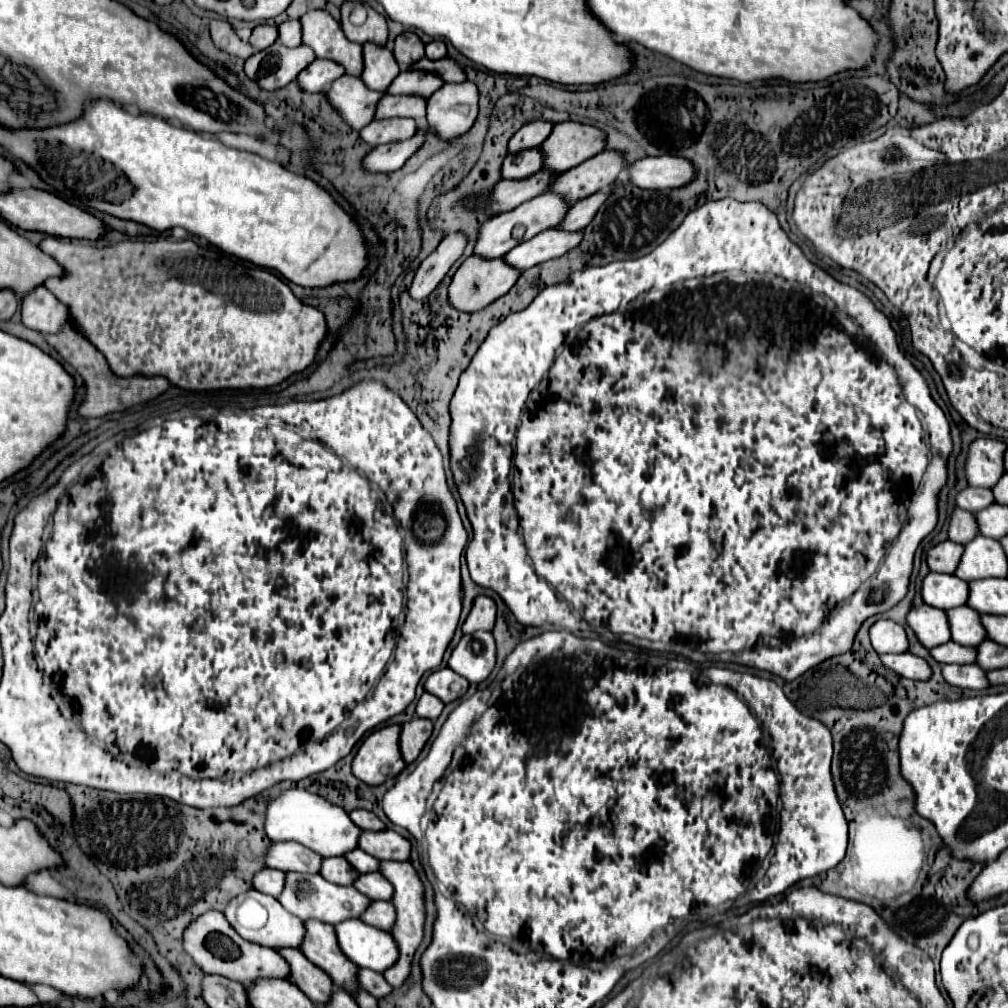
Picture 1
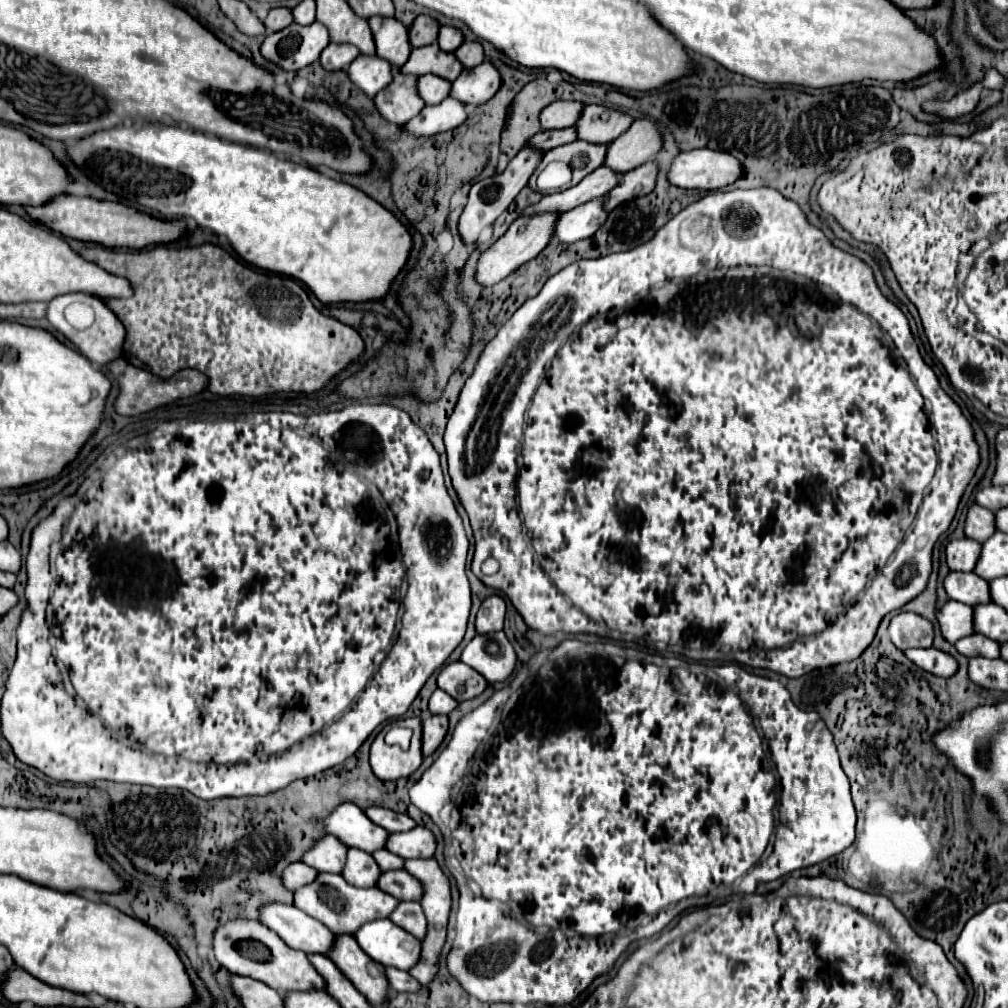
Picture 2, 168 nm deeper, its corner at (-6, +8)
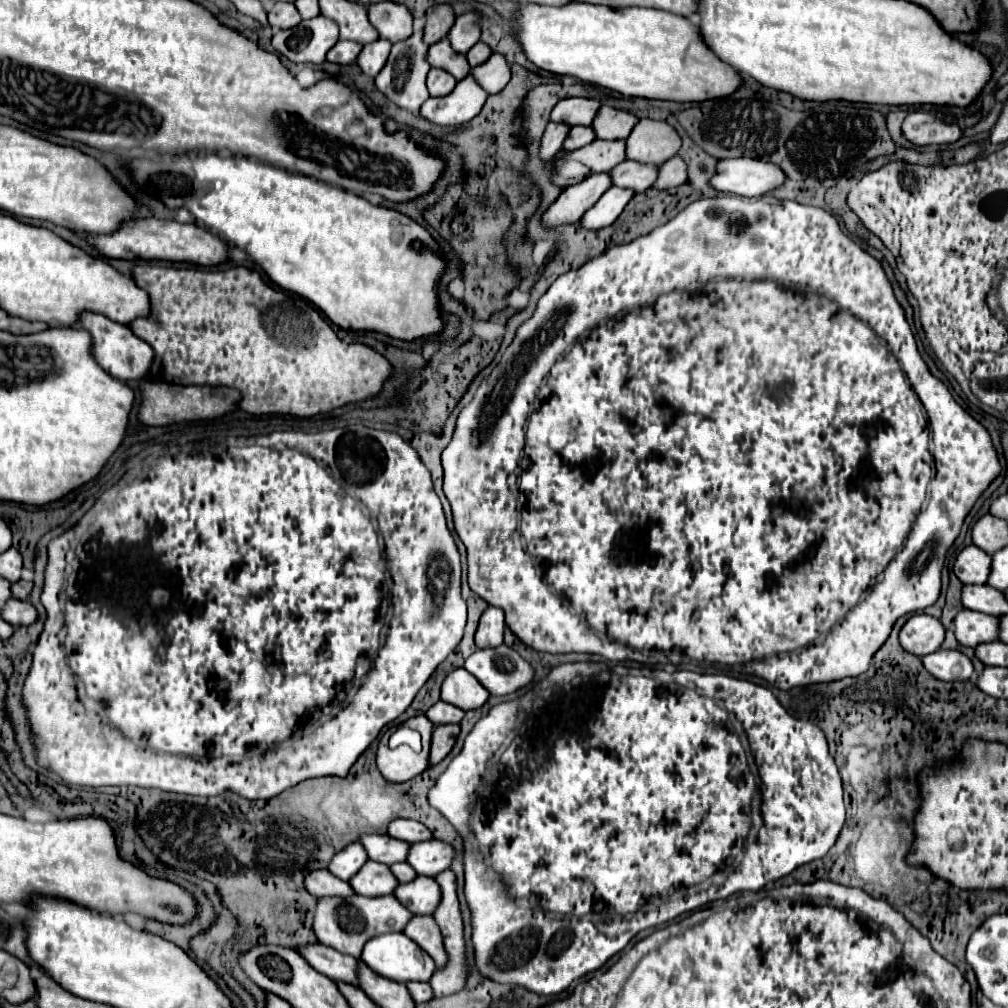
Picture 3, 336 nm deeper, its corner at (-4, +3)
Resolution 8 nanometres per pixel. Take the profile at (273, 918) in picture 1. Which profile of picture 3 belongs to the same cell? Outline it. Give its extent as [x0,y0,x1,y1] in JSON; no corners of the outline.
[299,944,359,986]

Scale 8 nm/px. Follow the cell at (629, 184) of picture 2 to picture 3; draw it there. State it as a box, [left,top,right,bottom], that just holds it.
[653,156,687,190]

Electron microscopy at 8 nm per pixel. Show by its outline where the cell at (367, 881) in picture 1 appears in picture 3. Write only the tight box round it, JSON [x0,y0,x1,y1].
[395,876,439,914]

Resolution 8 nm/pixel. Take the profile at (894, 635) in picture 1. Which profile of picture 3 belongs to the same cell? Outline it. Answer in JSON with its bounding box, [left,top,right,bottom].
[899,614,945,656]

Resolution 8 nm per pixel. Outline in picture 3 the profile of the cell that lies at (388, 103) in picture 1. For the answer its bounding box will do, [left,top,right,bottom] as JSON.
[427,68,457,96]

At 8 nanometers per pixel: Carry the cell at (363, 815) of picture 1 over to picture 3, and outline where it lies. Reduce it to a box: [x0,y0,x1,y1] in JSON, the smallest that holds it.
[389,820,431,842]

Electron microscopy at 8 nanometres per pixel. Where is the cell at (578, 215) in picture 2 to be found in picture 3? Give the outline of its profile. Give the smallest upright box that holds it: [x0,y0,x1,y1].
[581,186,635,230]

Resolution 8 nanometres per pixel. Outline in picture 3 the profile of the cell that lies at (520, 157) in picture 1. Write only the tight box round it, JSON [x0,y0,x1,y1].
[563,126,595,152]

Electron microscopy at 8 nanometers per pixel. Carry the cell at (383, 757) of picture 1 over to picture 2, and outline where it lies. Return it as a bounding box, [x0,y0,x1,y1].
[369,717,423,781]

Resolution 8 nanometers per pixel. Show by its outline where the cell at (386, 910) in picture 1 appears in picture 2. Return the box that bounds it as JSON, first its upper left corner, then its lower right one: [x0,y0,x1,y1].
[389,901,427,939]

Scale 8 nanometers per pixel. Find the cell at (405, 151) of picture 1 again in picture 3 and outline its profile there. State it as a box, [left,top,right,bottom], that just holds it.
[421,74,489,126]

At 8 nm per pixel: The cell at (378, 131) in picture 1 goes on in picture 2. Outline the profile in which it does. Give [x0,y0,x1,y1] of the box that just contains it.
[375,67,425,125]

